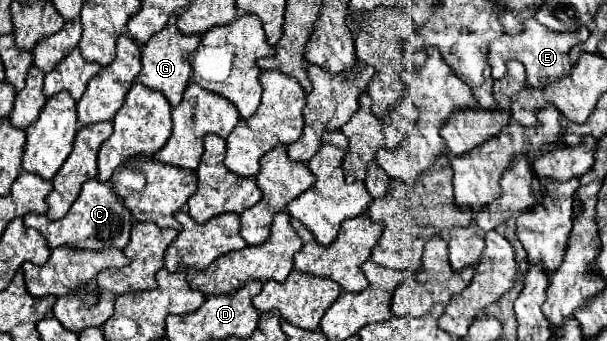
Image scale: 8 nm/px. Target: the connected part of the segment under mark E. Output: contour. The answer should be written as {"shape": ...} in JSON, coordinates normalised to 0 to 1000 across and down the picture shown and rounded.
{"shape":[[[871,53],[862,65],[858,94],[842,106],[842,100],[825,100],[819,117],[806,129],[806,188],[812,199],[812,229],[829,229],[832,217],[832,182],[842,170],[852,170],[865,205],[868,205],[868,240],[878,258],[895,258],[901,240],[921,235],[928,217],[937,217],[941,182],[937,182],[937,147],[941,135],[964,123],[970,111],[970,82],[957,76],[947,94],[911,94],[888,70],[881,53]]]}

